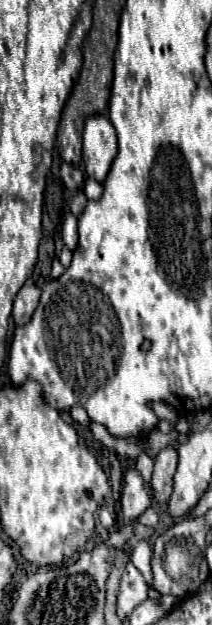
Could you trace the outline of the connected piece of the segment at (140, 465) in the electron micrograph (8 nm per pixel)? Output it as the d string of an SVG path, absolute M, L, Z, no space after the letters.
M145 453L139 455L139 457L137 457L137 469L141 471L143 479L149 483L149 479L151 479L151 471L153 471L153 459L147 457Z

